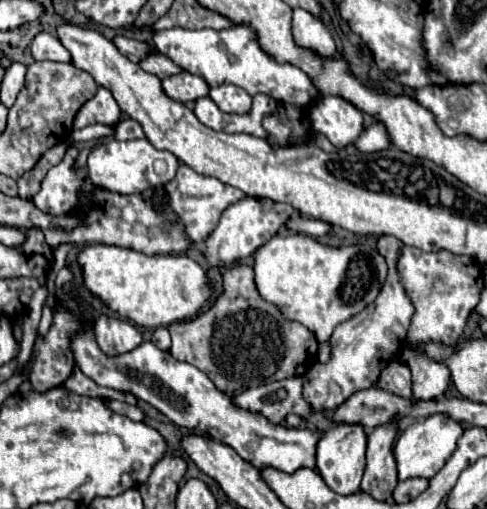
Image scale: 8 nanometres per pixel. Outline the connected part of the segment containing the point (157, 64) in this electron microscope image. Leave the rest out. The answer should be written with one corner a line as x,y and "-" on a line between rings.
153,49
153,53
149,53
149,57
145,57
145,61
139,61
139,65
141,65
143,71
153,73
159,79
165,79
169,75
181,73
181,67
177,67
169,57
165,57
163,53
159,53
155,49

